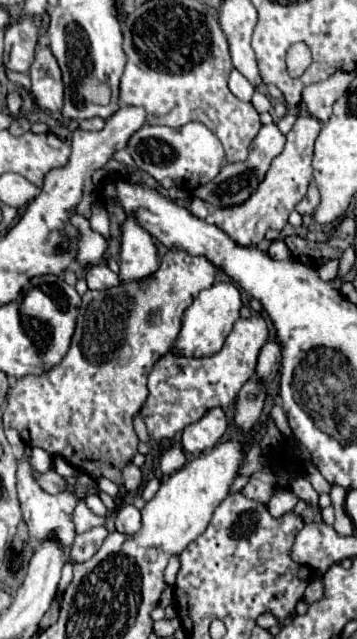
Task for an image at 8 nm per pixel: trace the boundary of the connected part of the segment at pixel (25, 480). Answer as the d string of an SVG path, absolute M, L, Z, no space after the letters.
M22 453L22 457L18 459L18 469L16 469L16 479L18 479L18 497L20 497L20 507L24 513L24 521L28 525L28 531L34 539L48 539L48 537L58 537L60 543L64 547L70 547L74 537L76 537L76 525L72 521L72 513L74 507L78 503L78 499L84 499L88 495L88 489L96 485L96 481L86 475L86 473L78 473L76 477L76 491L64 491L58 495L48 495L38 483L36 483L36 473L30 465L30 455Z

